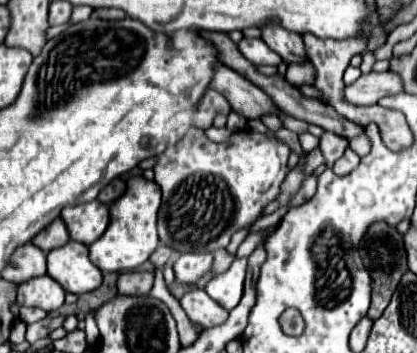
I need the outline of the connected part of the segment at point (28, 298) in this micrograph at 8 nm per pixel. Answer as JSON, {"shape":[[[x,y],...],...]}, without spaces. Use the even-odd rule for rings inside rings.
{"shape":[[[47,274],[17,286],[17,304],[21,306],[35,306],[53,312],[63,304],[63,300],[65,290]]]}

